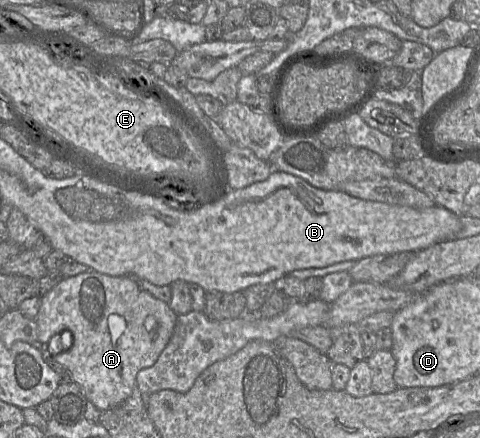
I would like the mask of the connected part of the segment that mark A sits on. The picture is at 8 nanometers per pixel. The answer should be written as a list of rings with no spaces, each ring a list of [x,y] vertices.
[[[93,270],[64,278],[49,292],[41,297],[40,308],[35,318],[38,326],[38,342],[49,344],[48,347],[52,348],[53,351],[59,349],[59,342],[61,342],[63,346],[63,342],[60,341],[60,335],[62,334],[61,332],[70,331],[72,333],[72,343],[70,347],[59,353],[56,353],[53,358],[57,363],[59,363],[70,372],[73,382],[81,387],[86,398],[101,412],[121,404],[130,396],[132,390],[136,385],[137,373],[141,369],[151,367],[155,364],[161,352],[169,342],[176,324],[178,315],[169,307],[169,304],[153,297],[148,291],[144,290],[138,284],[136,279],[137,278],[135,278],[134,276],[110,276],[101,274]]]

